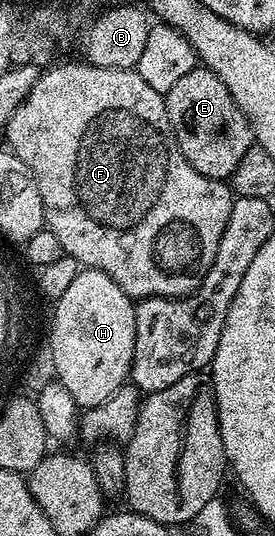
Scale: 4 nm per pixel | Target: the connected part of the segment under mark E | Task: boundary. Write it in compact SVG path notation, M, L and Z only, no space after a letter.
M196 67L184 75L165 94L167 114L171 130L175 132L175 143L185 155L187 162L201 175L215 181L230 179L237 171L238 164L245 159L255 136L246 115L237 107L229 87L213 75L213 71Z

